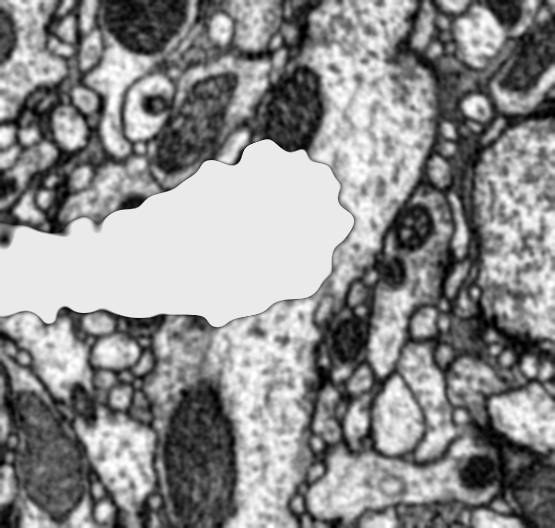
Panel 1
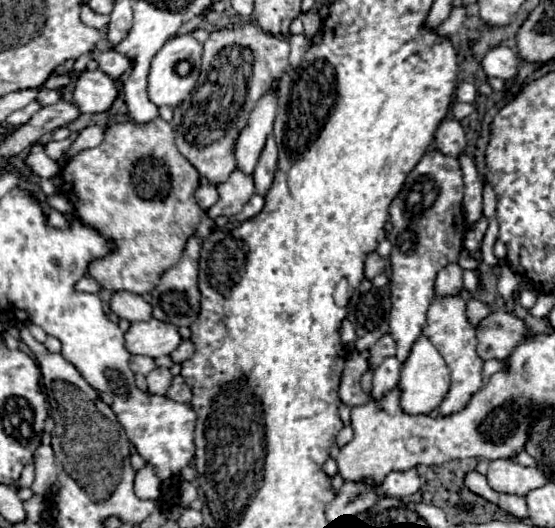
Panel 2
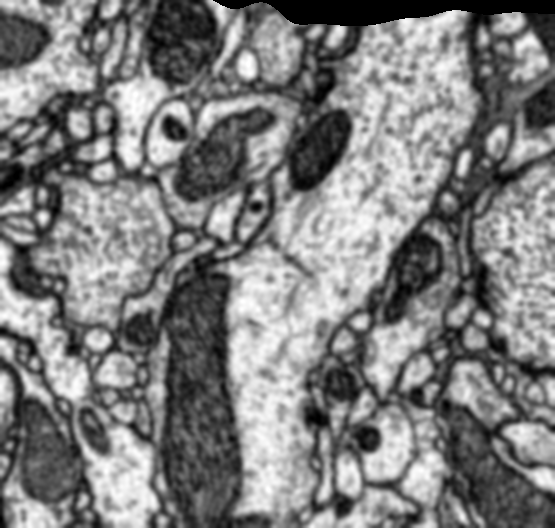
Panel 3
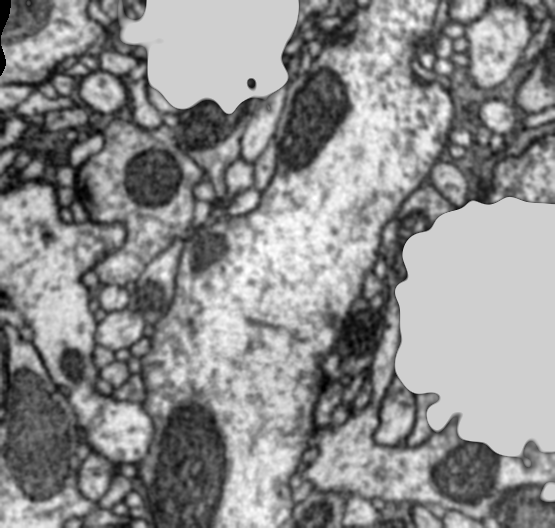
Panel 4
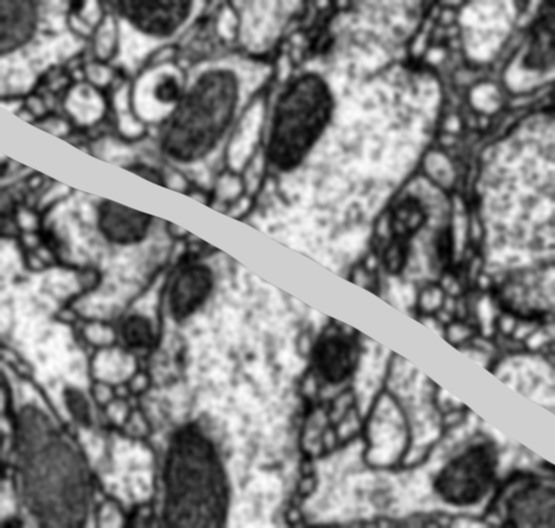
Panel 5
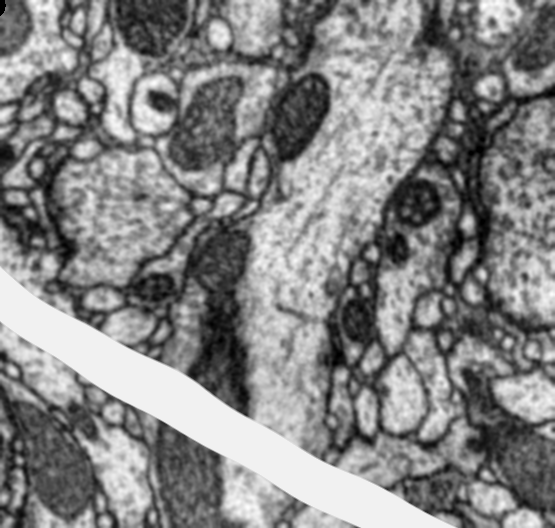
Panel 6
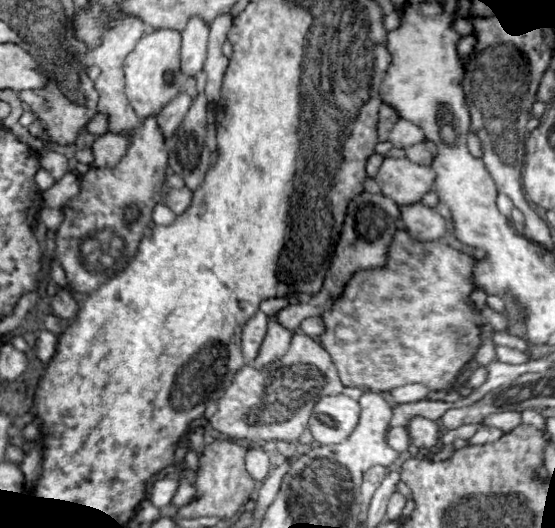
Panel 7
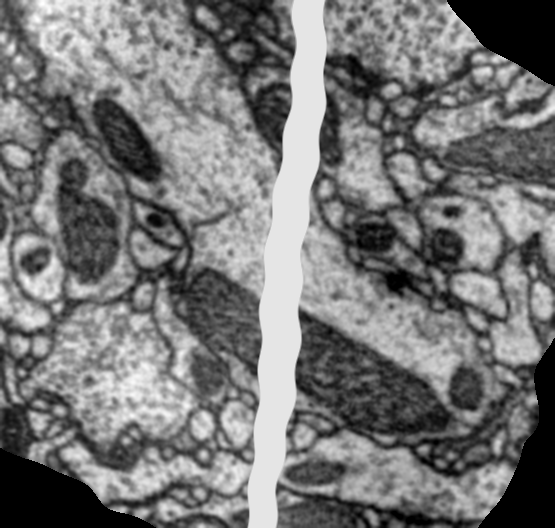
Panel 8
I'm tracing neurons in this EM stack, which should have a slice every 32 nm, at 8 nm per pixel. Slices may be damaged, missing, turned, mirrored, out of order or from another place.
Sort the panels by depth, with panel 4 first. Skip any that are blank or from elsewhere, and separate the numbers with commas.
4, 5, 2, 1, 6, 7, 3, 8

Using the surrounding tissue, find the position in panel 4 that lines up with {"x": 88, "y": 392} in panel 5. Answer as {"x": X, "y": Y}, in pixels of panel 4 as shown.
{"x": 88, "y": 356}

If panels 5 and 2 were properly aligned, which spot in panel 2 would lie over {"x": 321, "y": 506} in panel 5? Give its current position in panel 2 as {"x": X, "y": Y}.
{"x": 360, "y": 454}

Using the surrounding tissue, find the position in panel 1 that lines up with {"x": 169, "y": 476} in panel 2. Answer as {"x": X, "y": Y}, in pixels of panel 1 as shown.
{"x": 131, "y": 503}

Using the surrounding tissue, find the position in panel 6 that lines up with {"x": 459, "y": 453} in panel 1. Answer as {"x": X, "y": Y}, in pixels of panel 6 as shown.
{"x": 457, "y": 429}

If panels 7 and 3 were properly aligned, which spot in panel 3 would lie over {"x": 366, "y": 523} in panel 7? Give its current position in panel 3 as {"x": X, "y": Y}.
{"x": 131, "y": 16}

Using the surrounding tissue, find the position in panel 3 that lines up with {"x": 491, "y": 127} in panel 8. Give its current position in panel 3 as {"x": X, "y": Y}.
{"x": 487, "y": 424}

